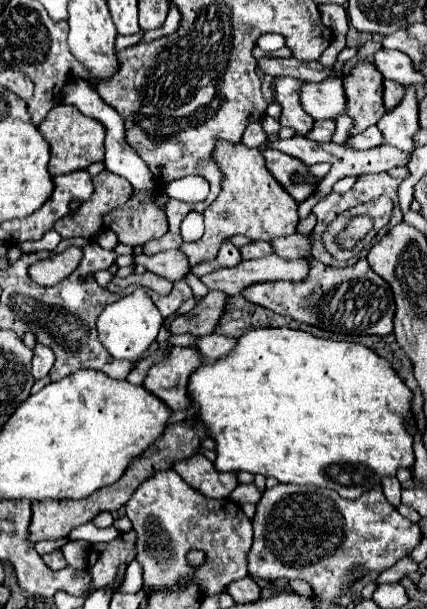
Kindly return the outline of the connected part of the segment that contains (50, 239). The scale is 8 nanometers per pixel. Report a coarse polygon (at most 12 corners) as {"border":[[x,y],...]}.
{"border":[[51,230],[39,242],[23,242],[21,250],[55,250],[61,236]]}

